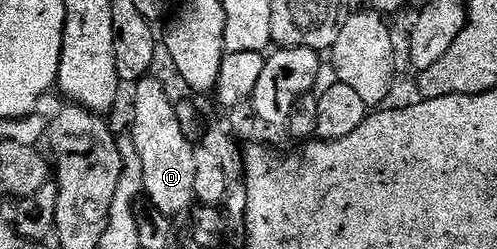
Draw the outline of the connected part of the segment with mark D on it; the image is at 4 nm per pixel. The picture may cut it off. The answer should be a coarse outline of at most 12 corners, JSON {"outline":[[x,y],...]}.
{"outline":[[135,84],[131,138],[159,213],[195,207],[195,147],[175,99]]}

